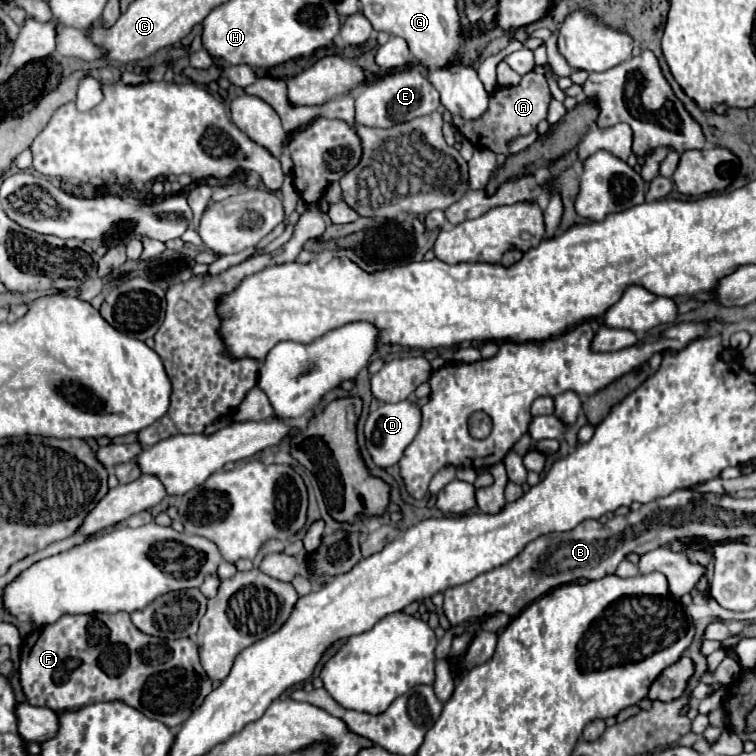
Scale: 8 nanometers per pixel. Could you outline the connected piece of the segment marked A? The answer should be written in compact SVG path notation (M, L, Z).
M528 73L522 77L522 83L516 87L504 87L504 89L496 89L490 95L490 107L488 111L476 119L476 121L466 121L462 117L454 117L452 125L466 137L470 139L470 143L474 147L486 147L494 153L504 153L508 155L508 143L514 137L520 135L528 135L532 131L536 131L538 123L542 119L546 119L546 111L548 111L548 103L550 103L550 89L548 83L544 79L544 75L540 73Z

